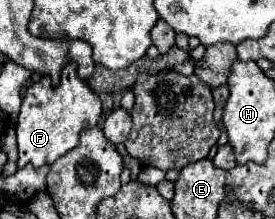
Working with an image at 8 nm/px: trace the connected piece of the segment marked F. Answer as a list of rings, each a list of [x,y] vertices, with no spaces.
[[[66,65],[60,75],[60,85],[54,89],[50,77],[42,77],[38,83],[30,85],[22,109],[16,121],[18,135],[18,167],[32,163],[34,167],[52,165],[56,159],[64,157],[74,145],[80,143],[80,133],[84,127],[94,127],[102,115],[102,105],[96,93],[76,75],[76,65]]]

